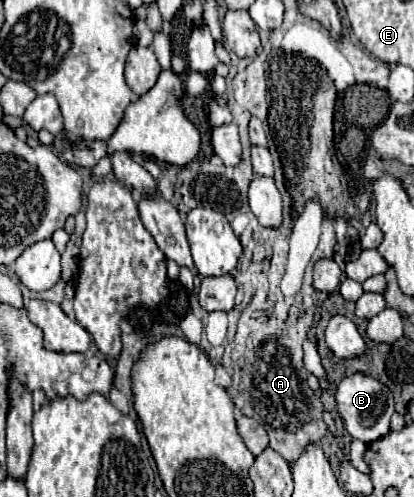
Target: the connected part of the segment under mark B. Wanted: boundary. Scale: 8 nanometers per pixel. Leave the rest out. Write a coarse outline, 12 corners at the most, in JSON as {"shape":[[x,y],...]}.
{"shape":[[362,373],[342,379],[336,403],[352,439],[388,435],[394,397]]}

